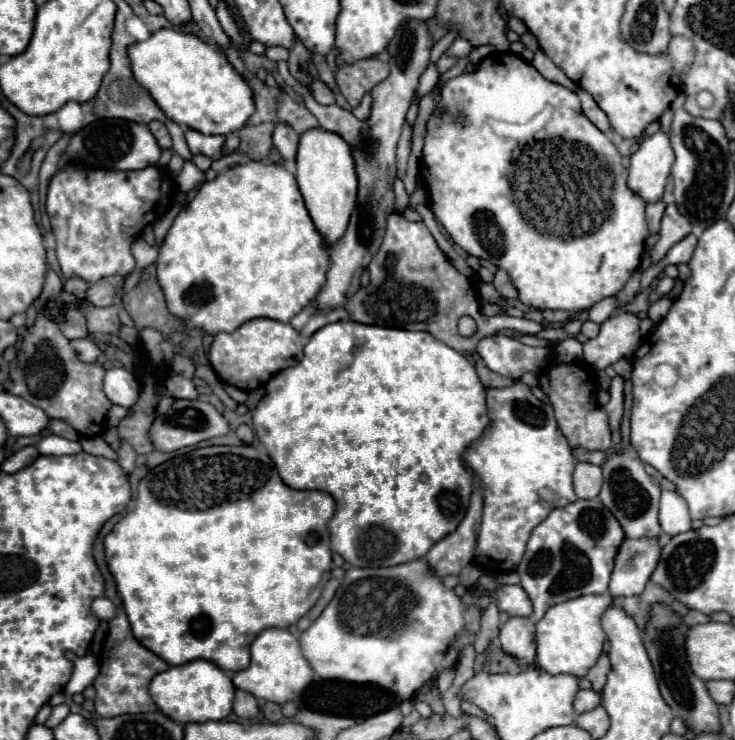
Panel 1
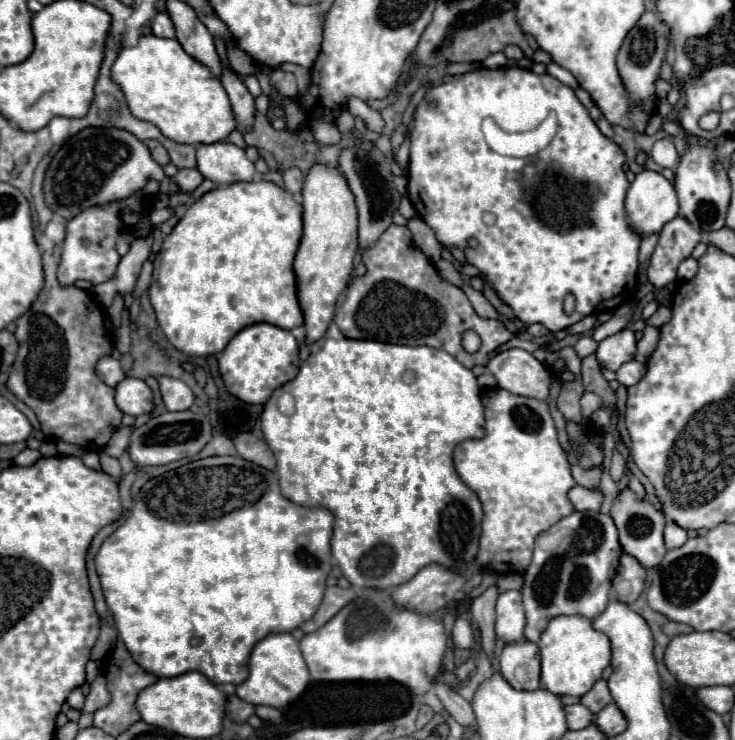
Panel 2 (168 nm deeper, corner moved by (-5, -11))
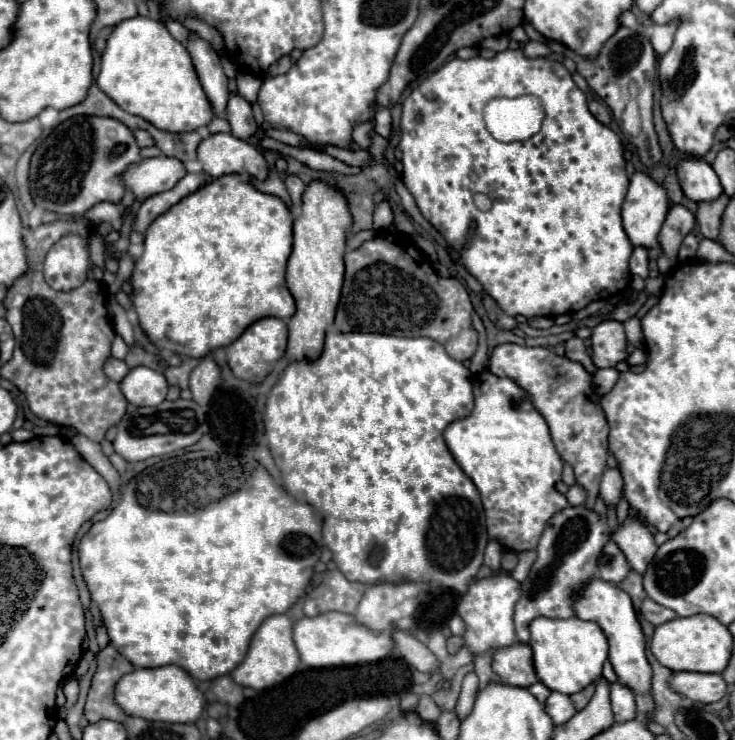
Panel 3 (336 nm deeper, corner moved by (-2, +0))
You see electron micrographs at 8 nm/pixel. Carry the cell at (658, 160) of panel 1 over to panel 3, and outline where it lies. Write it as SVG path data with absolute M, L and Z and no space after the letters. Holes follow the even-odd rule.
M635 172L623 202L623 228L633 246L653 248L659 230L669 212L669 200L663 186L647 174Z

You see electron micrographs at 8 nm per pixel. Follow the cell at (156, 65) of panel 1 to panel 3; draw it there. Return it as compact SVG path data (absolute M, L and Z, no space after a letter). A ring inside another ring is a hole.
M145 16L127 18L113 28L101 56L97 86L121 110L141 116L165 132L191 132L207 126L213 118L189 52L169 34L165 24Z

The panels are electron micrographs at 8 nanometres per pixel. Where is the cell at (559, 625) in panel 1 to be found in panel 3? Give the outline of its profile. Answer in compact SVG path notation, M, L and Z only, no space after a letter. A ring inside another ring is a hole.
M577 616L567 620L537 618L531 622L529 630L531 630L529 646L533 650L535 672L537 678L549 690L571 696L601 678L603 664L607 660L607 640L595 622L585 622Z

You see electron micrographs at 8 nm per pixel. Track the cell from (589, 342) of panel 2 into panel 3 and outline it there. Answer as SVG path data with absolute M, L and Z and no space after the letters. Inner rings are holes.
M573 336L573 338L567 340L567 344L565 344L565 356L567 356L569 360L573 360L573 362L583 364L583 368L585 368L589 374L595 374L595 372L597 372L597 368L595 368L595 364L591 362L591 358L589 358L589 354L587 354L585 344L583 344L581 338Z

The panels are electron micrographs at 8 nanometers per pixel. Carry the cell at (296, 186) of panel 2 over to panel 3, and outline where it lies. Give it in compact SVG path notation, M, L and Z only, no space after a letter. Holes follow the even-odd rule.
M287 176L285 178L285 186L287 186L287 192L291 196L293 206L301 206L301 198L303 198L303 192L305 192L305 184L297 176Z

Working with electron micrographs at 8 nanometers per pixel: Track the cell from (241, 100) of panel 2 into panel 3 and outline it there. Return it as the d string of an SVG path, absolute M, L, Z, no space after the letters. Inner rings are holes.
M231 94L231 98L229 98L227 120L231 124L231 134L237 136L239 140L249 140L257 132L251 104L247 100L243 100L239 94Z

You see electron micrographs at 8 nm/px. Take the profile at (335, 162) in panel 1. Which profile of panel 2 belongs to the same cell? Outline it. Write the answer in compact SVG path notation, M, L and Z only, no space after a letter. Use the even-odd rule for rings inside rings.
M314 163L304 177L302 187L304 231L300 249L294 259L298 277L298 301L304 311L306 341L314 343L324 337L336 309L338 297L344 293L358 251L358 213L354 195L344 173L336 167Z

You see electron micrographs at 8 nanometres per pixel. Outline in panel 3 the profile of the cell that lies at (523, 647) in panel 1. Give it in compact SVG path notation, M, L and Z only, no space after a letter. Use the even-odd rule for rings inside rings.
M513 644L509 648L501 648L493 654L493 670L501 678L503 684L529 688L537 682L537 674L533 668L533 652L529 644Z

